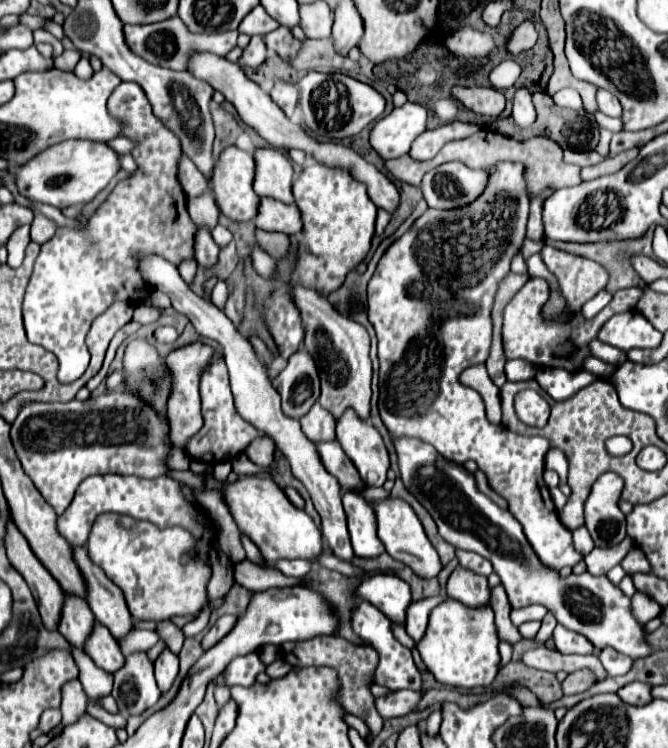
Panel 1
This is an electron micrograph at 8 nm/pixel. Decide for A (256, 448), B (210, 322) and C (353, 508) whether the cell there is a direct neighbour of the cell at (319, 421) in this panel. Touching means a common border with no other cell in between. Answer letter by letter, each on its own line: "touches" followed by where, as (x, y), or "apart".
A: apart
B: touches (305, 434)
C: apart

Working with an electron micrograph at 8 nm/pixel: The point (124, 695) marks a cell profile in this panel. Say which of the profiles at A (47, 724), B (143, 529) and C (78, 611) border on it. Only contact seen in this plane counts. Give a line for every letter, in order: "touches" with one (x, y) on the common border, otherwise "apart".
A: apart
B: apart
C: apart

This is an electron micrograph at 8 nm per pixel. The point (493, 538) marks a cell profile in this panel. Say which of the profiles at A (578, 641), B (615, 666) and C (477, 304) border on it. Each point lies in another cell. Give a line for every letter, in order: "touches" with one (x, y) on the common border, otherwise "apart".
A: touches (578, 633)
B: touches (617, 651)
C: touches (529, 542)

